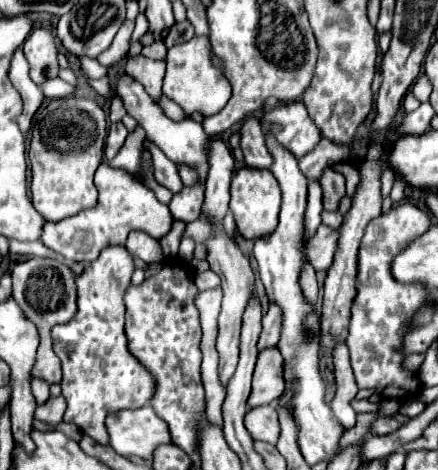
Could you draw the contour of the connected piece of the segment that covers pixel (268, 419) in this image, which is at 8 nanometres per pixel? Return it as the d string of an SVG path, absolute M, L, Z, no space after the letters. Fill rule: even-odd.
M272 404L248 410L244 424L254 440L262 440L276 446L276 440L280 436L280 424L278 424L278 412Z

